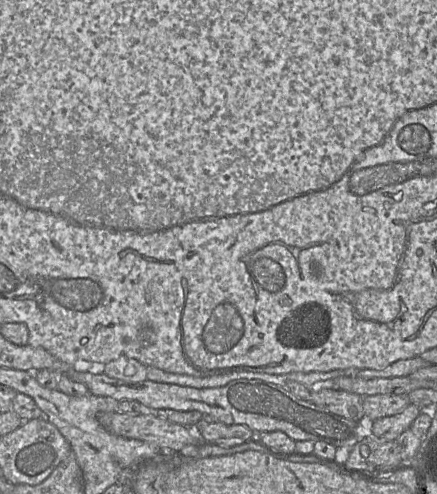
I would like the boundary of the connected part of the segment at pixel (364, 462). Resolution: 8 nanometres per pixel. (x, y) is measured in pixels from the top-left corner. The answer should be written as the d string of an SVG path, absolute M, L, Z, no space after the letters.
M374 435L359 440L351 449L344 467L361 474L377 474L397 469L402 457L396 440L383 440Z

